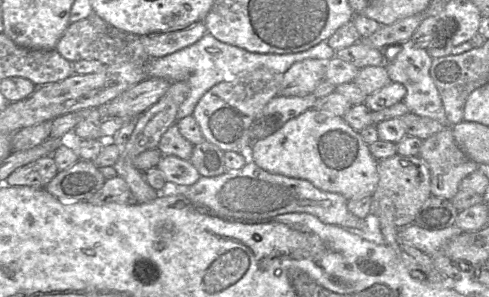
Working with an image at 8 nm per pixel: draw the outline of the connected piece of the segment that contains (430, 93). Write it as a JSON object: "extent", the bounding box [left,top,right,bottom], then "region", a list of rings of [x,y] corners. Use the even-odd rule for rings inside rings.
{"extent":[382,40,451,127],"region":[[[411,40],[391,44],[383,49],[382,66],[388,72],[392,82],[398,82],[406,88],[403,102],[410,113],[434,119],[446,127],[451,127],[438,89],[430,76],[430,67],[433,58],[426,49],[417,48]]]}

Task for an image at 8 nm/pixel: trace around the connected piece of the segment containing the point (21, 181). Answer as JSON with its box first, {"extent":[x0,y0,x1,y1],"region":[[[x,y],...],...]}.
{"extent":[5,157,58,188],"region":[[[42,157],[16,169],[6,179],[5,184],[8,186],[45,188],[58,172],[53,157]]]}

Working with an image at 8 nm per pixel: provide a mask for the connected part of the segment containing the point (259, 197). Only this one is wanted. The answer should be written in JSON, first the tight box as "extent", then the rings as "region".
{"extent":[186,157,364,230],"region":[[[247,157],[247,163],[241,169],[229,170],[215,177],[201,176],[195,184],[189,186],[186,197],[198,205],[209,208],[219,216],[234,220],[263,220],[287,213],[308,213],[325,224],[336,225],[346,230],[364,228],[364,219],[356,217],[348,210],[348,200],[343,195],[321,190],[308,180],[270,173],[258,167],[251,157]]]}

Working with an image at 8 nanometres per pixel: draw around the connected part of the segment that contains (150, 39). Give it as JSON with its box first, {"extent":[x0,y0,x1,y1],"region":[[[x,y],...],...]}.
{"extent":[140,21,206,59],"region":[[[199,21],[182,30],[140,36],[140,40],[147,54],[153,59],[164,57],[194,44],[206,32],[204,22]]]}

